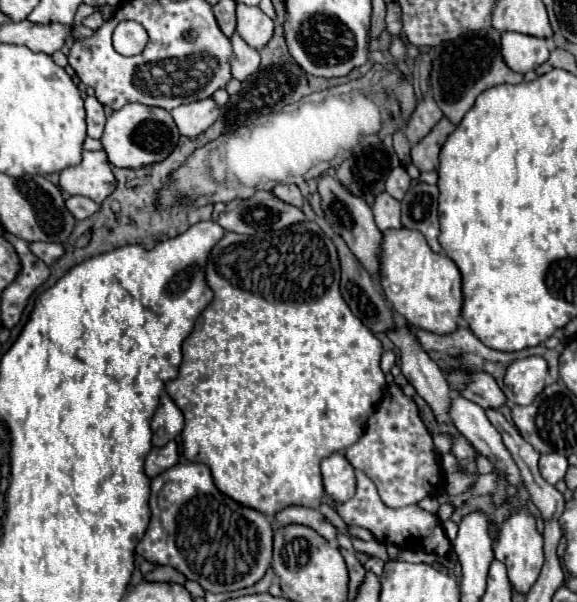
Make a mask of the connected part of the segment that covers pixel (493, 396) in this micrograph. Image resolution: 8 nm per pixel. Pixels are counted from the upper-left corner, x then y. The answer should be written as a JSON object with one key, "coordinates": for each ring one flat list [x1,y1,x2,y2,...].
{"coordinates":[[453,372,447,376,451,390,459,392,463,398,479,404,485,410,499,410,501,406,507,404,505,394,489,376,487,372,477,372,477,374,467,374,467,372]]}

